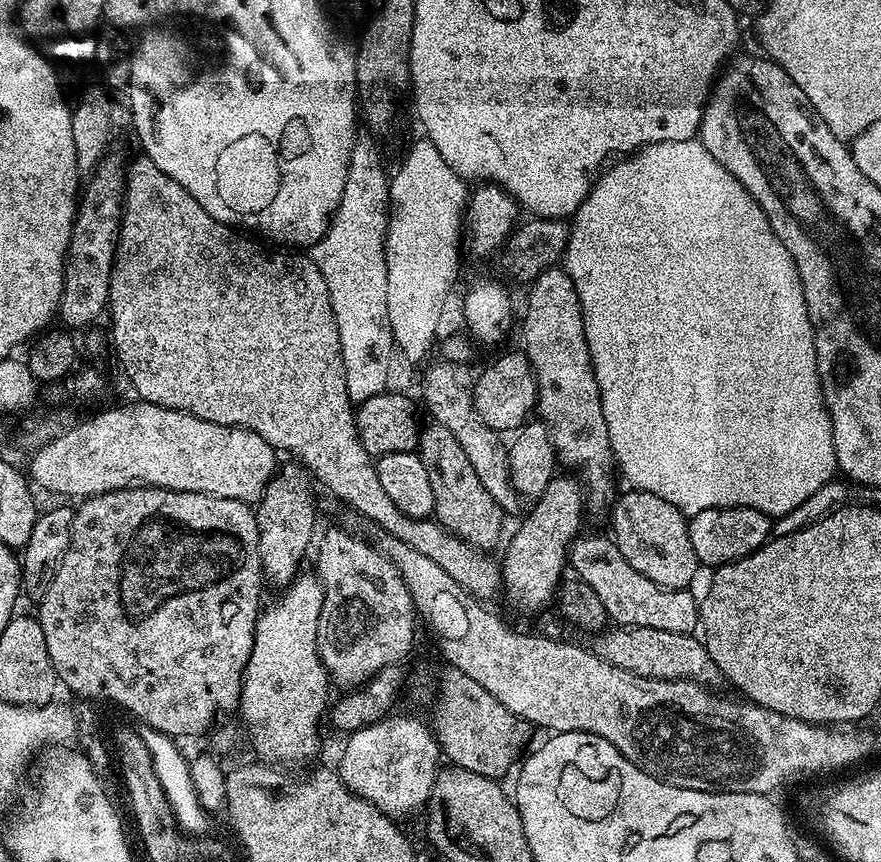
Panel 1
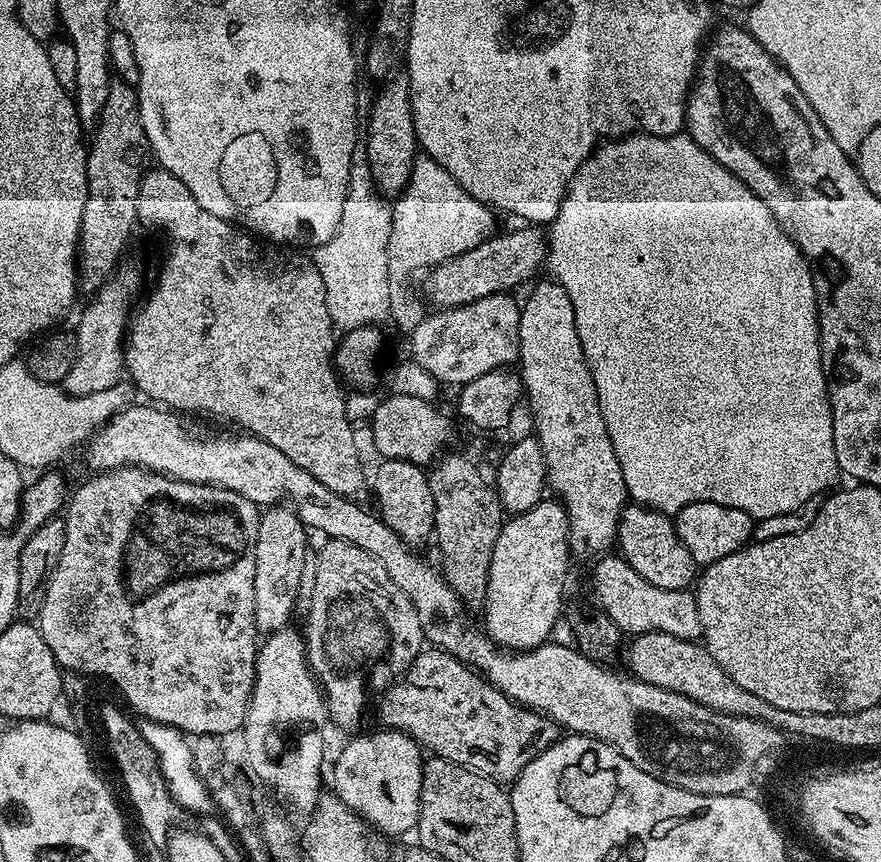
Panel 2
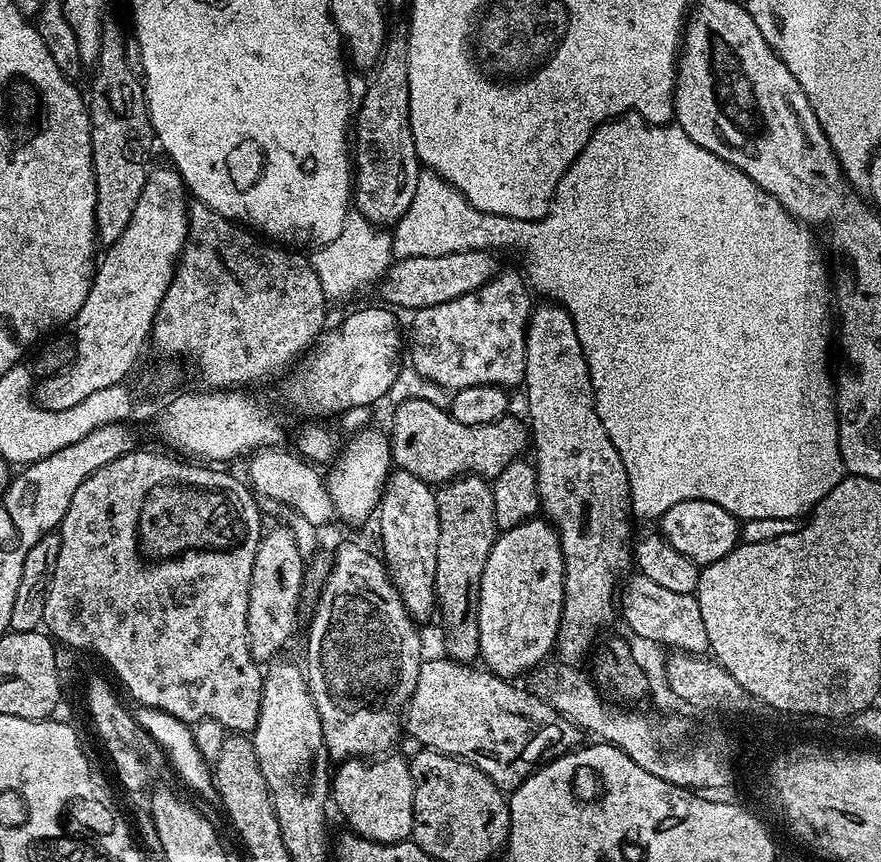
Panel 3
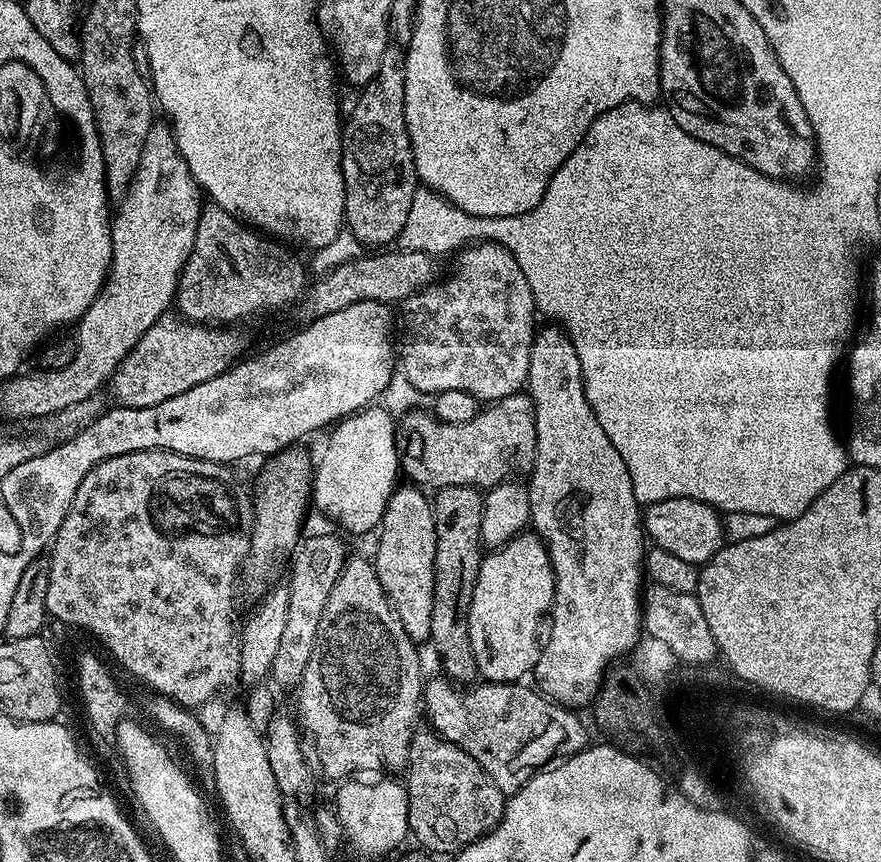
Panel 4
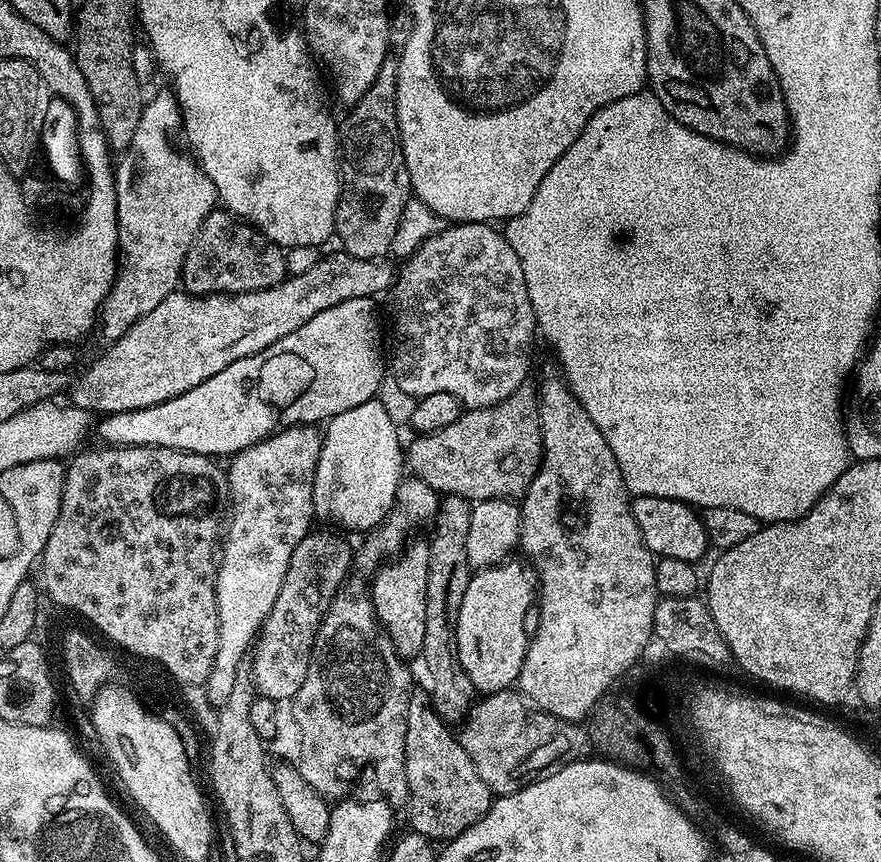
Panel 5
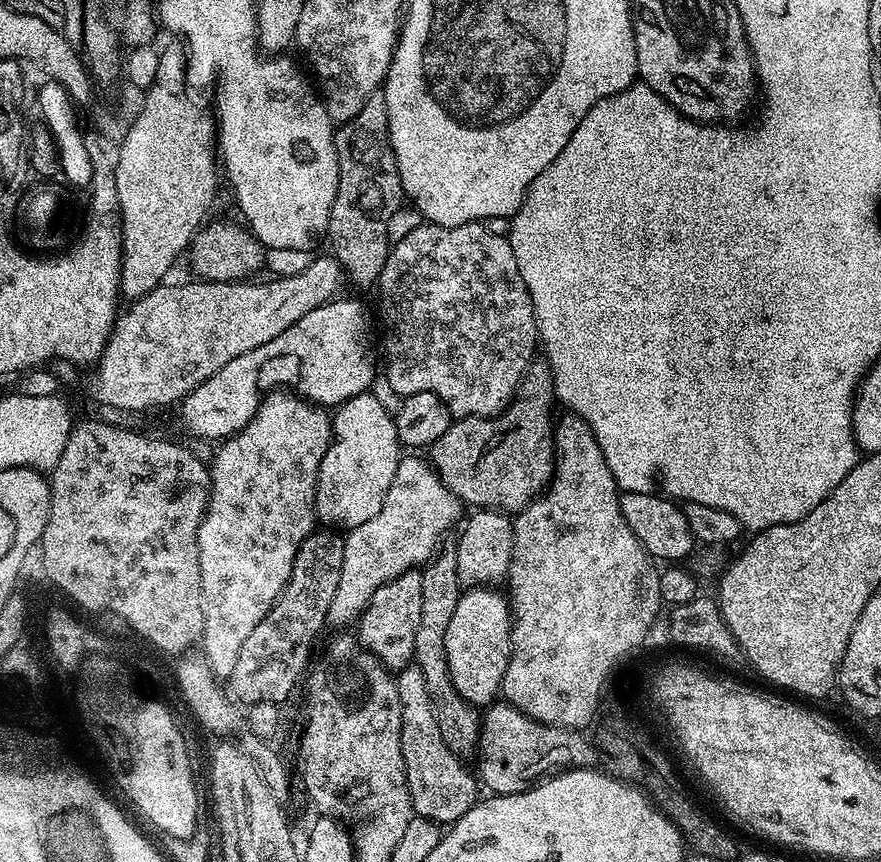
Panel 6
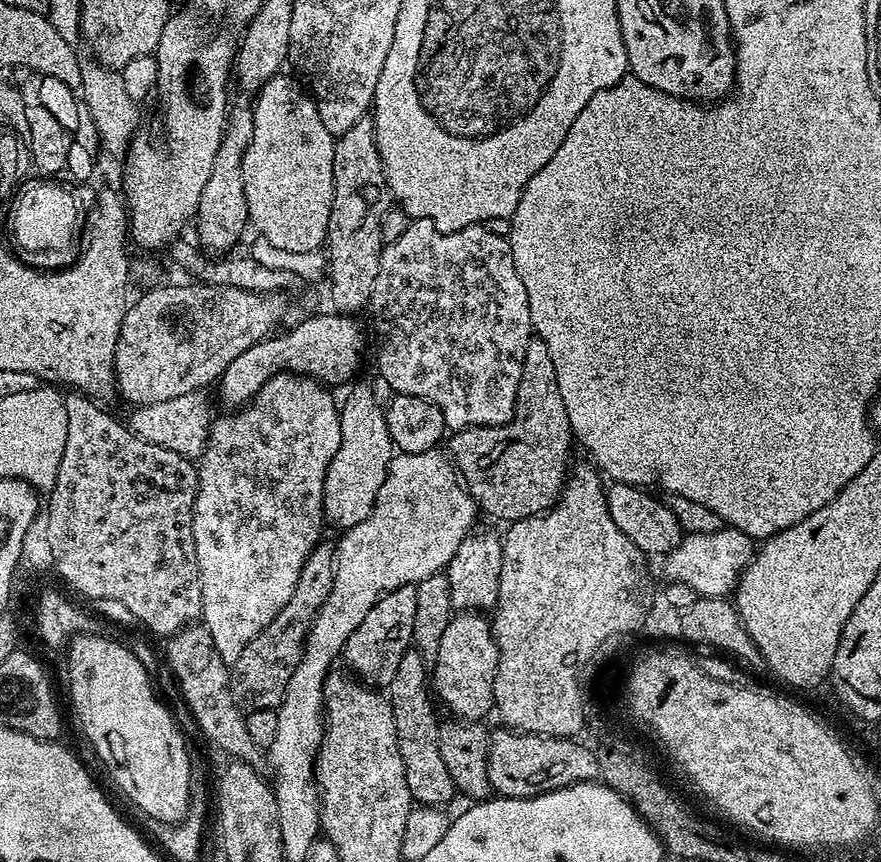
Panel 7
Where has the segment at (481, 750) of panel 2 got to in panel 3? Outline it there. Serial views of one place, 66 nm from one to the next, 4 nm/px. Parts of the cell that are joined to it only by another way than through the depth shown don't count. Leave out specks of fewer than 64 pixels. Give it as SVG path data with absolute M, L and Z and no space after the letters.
M439 658L440 660L425 659L418 670L418 682L414 686L412 696L408 697L407 704L404 705L402 713L402 728L405 733L409 732L414 739L417 740L417 745L425 748L433 748L436 752L441 752L447 756L457 756L459 760L469 760L478 770L482 770L482 774L486 774L493 780L496 785L502 790L514 790L520 785L526 777L532 775L541 764L556 759L558 756L563 756L565 752L573 751L581 743L581 729L576 727L574 722L570 722L558 710L554 710L554 706L548 701L543 700L541 696L537 696L535 691L524 688L519 688L519 683L513 682L511 679L503 676L495 676L487 670L479 670L480 672L472 672L474 670L472 664L459 664L456 660L447 658Z

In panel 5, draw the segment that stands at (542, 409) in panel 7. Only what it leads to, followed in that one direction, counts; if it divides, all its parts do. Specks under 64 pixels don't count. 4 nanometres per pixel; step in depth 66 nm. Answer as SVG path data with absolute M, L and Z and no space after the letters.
M521 382L518 390L514 390L514 394L510 394L510 398L506 398L502 402L498 402L492 408L473 408L471 410L461 411L458 422L450 422L450 426L446 426L437 432L426 432L416 434L411 437L413 440L406 444L406 464L410 469L411 475L415 479L426 482L426 486L430 486L437 494L444 496L460 496L463 500L475 502L478 500L507 500L509 498L523 497L524 491L530 486L530 482L534 482L536 472L540 468L540 460L544 456L544 447L542 446L542 430L540 429L540 402L538 399L538 388L535 383Z

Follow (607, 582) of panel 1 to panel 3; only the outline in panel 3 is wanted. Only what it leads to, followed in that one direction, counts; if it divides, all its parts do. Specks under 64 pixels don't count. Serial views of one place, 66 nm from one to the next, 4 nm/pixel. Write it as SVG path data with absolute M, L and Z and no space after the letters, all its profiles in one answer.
M632 575L627 577L628 585L625 588L623 585L622 595L618 600L619 607L620 604L624 607L624 620L628 623L629 633L632 636L653 639L654 642L677 652L707 653L709 646L706 625L702 623L702 614L698 611L695 595L665 590L663 586L658 586L658 582L650 582L650 578Z

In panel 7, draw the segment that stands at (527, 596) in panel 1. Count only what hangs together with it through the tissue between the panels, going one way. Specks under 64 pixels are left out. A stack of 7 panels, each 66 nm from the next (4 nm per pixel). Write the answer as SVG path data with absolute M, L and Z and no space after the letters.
M464 610L453 615L442 634L442 642L438 642L436 659L430 668L435 699L444 703L453 717L469 722L483 721L483 716L494 708L492 695L499 657L500 651L487 615L476 610Z

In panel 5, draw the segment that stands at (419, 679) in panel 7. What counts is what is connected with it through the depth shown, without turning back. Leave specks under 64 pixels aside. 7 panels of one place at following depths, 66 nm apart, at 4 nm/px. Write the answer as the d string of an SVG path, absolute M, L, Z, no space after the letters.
M415 689L407 704L405 755L411 831L433 842L447 842L466 830L490 810L494 794L482 782L482 774L470 762L470 754L433 708L431 695Z

